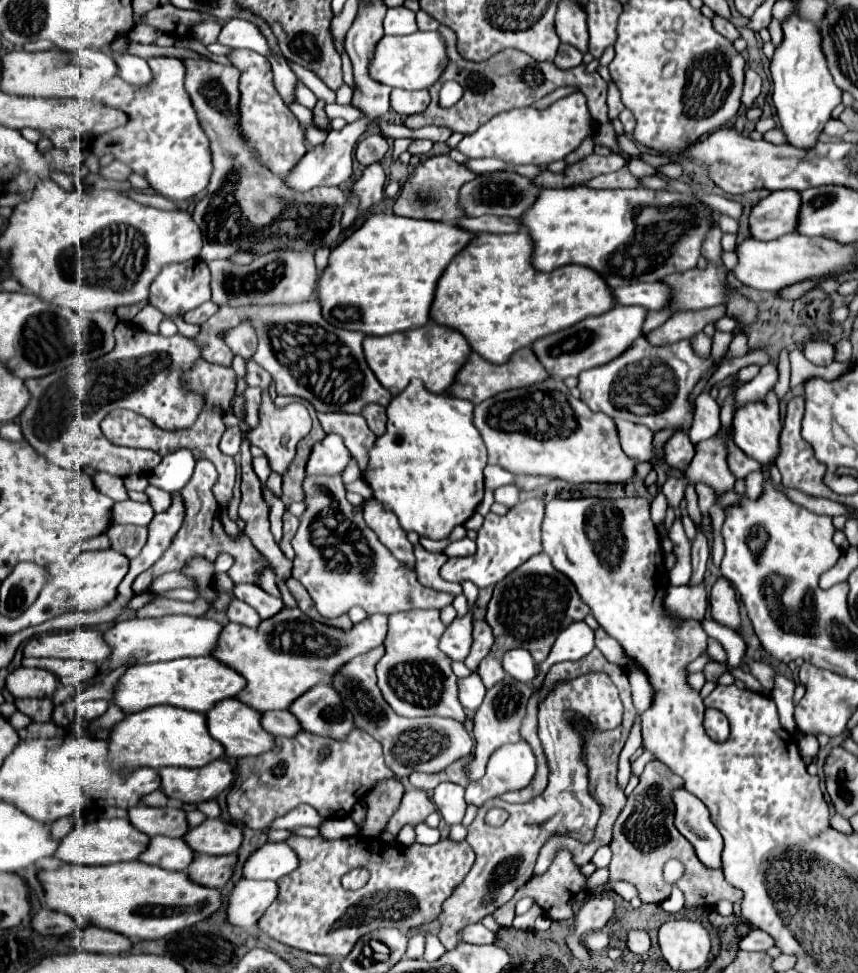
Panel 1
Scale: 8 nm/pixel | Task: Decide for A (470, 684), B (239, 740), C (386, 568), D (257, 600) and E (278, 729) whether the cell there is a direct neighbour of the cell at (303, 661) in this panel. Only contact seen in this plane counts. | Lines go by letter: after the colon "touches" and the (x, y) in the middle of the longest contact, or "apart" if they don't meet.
A: apart
B: touches (249, 705)
C: touches (378, 613)
D: touches (274, 614)
E: touches (275, 710)

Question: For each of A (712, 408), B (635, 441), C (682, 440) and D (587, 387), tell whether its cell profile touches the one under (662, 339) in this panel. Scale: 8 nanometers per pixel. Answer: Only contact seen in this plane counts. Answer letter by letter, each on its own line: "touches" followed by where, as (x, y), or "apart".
A: apart
B: apart
C: apart
D: touches (665, 345)

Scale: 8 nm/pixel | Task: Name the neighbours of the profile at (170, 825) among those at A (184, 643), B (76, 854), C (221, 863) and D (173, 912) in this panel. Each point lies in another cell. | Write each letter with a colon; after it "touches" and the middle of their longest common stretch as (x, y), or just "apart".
A: apart
B: touches (139, 829)
C: apart
D: apart

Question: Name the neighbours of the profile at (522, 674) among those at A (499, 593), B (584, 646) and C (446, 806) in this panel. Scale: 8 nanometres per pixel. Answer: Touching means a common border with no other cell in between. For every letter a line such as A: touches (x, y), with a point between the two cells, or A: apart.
A: touches (513, 649)
B: touches (535, 674)
C: apart

